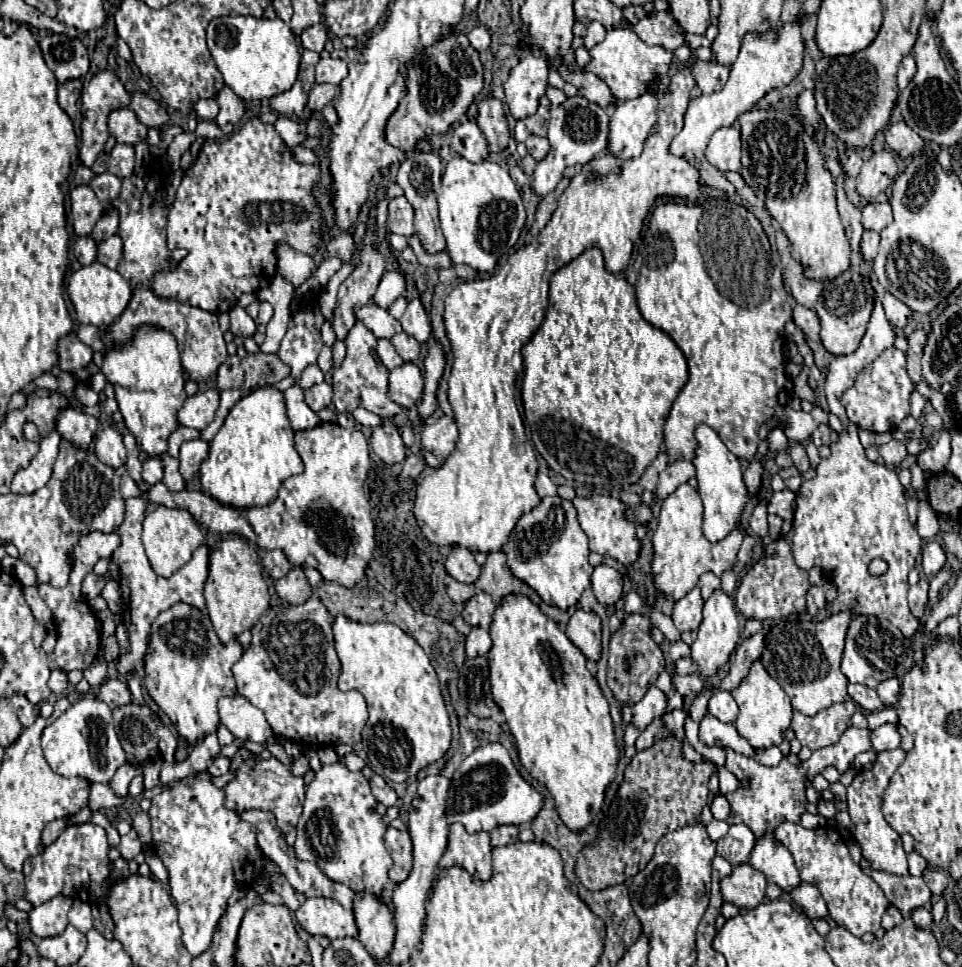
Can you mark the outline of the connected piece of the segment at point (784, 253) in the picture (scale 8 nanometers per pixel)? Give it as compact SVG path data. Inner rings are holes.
M777 230L777 250L779 250L781 262L785 268L785 272L783 272L785 286L789 286L797 304L801 304L805 308L813 308L815 300L819 298L819 294L823 290L823 282L811 280L803 274L805 266L791 256L791 244L789 244L789 238L785 236L783 230Z

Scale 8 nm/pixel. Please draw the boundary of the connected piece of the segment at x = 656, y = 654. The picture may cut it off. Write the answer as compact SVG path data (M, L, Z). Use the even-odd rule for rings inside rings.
M627 614L627 618L621 622L615 636L611 636L607 684L613 690L617 702L629 702L629 704L639 702L665 668L663 652L651 638L651 626L653 622L649 616Z

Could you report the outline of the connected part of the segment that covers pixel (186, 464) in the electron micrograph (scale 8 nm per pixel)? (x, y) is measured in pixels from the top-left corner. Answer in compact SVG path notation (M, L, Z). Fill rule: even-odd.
M189 440L181 444L181 452L179 452L179 470L181 476L185 478L185 482L193 482L195 474L199 472L201 460L207 456L209 452L209 444L203 440Z

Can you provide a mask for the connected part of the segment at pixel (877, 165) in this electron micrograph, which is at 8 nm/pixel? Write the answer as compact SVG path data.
M881 150L881 152L873 152L859 176L857 176L857 194L865 200L865 202L873 202L877 198L877 194L881 194L883 190L887 190L893 180L897 176L897 164L895 164L895 154Z

